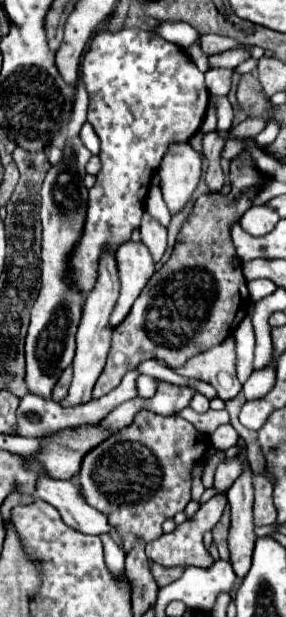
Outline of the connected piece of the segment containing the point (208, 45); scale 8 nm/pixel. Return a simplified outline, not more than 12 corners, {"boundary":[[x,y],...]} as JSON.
{"boundary":[[218,34],[200,36],[204,54],[240,48],[244,44]]}

